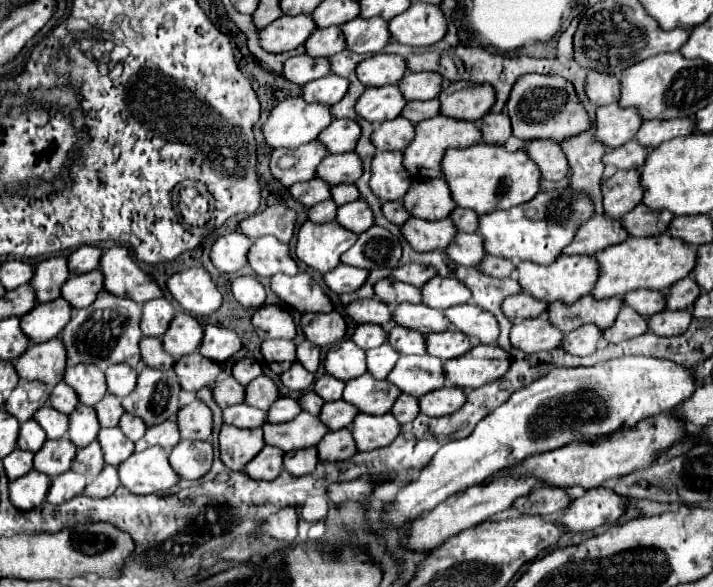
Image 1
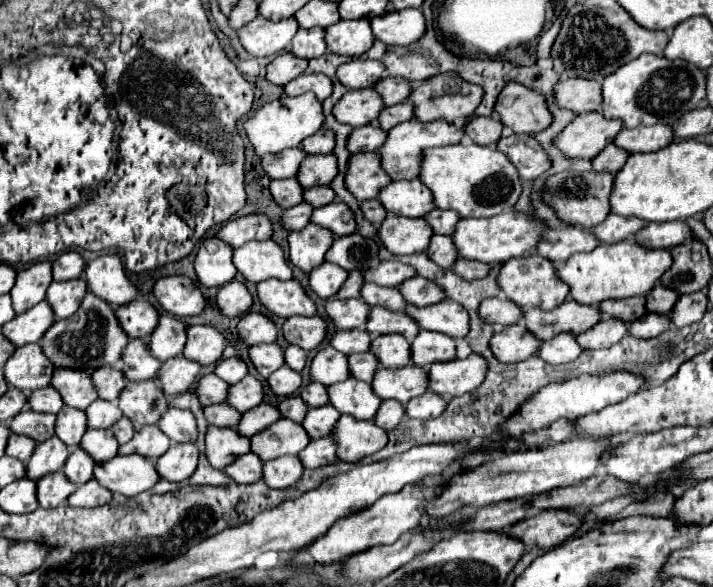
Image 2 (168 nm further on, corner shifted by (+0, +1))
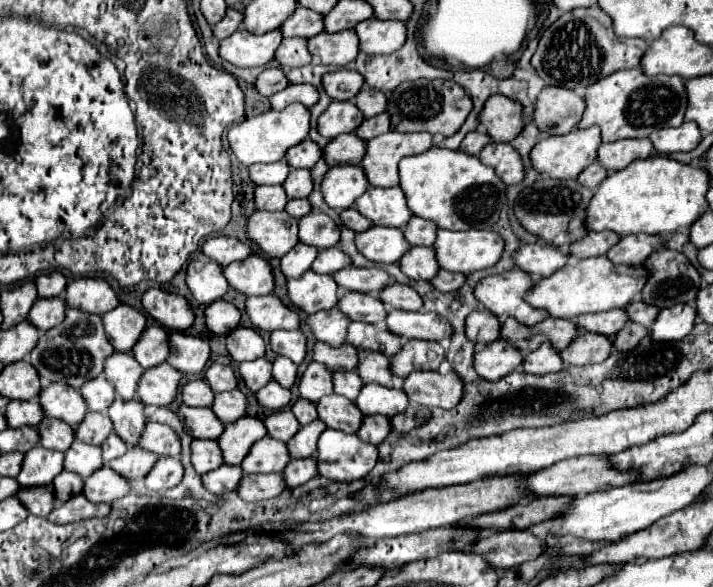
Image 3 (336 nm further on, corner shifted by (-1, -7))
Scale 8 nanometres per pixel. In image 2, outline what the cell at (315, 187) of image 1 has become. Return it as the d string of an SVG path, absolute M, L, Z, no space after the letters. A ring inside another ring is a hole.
M296 178L272 180L270 182L270 194L280 208L292 208L292 206L300 204L302 202L302 192L304 192L304 188L298 184Z

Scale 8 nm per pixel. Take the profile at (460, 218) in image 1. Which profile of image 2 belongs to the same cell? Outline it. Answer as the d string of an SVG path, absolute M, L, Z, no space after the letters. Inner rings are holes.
M434 208L432 212L428 212L428 216L424 216L424 220L432 228L434 234L450 236L454 232L454 226L460 220L460 216L456 216L456 212L452 212L452 210L438 210L438 208Z

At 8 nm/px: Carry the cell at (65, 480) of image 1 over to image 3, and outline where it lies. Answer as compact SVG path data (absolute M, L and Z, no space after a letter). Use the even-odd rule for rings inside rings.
M53 484L37 486L37 488L21 488L17 498L25 504L25 508L35 516L49 516L55 502Z

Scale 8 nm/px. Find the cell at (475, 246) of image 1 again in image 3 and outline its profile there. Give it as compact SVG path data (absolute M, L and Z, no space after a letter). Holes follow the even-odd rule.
M433 246L429 248L411 248L403 258L401 258L401 270L411 278L411 280L433 280L439 272L437 256Z

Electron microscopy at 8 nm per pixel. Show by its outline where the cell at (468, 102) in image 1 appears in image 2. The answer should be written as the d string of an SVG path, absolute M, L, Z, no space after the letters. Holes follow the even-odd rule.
M442 72L442 74L428 78L428 80L422 80L418 86L414 84L408 98L414 104L414 118L416 120L432 122L432 120L442 118L446 122L454 122L456 118L468 118L476 110L476 106L482 100L482 88L462 80L462 76L456 72Z

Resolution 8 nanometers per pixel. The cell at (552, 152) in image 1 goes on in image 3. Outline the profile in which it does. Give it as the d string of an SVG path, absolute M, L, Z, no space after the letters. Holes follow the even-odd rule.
M487 144L481 154L479 160L487 166L493 166L497 176L501 176L501 180L505 180L505 184L519 184L525 178L525 164L517 152L517 148L513 148L511 144Z

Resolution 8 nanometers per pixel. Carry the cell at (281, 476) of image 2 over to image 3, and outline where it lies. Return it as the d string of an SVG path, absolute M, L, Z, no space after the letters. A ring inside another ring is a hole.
M261 474L261 476L243 476L239 494L247 502L259 502L275 498L287 490L283 474Z

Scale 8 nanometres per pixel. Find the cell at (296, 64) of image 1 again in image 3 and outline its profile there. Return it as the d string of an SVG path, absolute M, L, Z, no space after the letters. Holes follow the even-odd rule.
M267 68L259 74L255 86L263 96L273 96L277 92L281 92L283 88L287 88L289 80L285 76L285 72L281 68Z

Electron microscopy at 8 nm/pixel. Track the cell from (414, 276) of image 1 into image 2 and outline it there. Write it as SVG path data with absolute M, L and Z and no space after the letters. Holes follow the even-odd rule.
M386 260L378 262L374 268L362 270L364 282L374 282L380 286L400 286L404 280L416 276L412 266L396 262L396 260Z

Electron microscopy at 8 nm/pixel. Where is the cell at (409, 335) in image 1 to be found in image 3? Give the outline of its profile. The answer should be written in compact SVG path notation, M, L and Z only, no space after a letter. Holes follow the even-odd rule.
M359 350L359 366L357 372L363 384L377 382L381 386L393 386L393 372L391 372L391 358L373 352L373 350Z

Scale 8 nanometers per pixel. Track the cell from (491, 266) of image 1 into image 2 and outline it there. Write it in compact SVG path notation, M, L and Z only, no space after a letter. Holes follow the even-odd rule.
M458 258L456 264L452 266L452 272L456 272L460 278L464 280L476 280L476 278L484 278L488 274L490 266L488 264L480 264L480 262L472 262L472 260L464 260Z

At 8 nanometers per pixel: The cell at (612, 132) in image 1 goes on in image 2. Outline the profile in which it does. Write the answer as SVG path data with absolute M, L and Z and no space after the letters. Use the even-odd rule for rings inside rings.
M588 112L576 116L554 138L554 146L560 148L568 158L592 160L614 140L614 136L620 130L622 130L620 120L606 120L600 112Z

